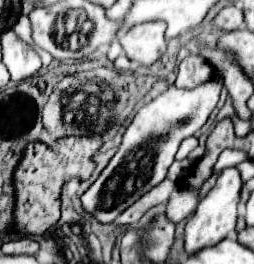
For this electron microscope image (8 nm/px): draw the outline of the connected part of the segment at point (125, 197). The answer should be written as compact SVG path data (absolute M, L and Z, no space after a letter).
M215 70L213 80L197 86L195 90L179 90L171 86L167 92L145 104L125 130L119 152L111 158L107 168L89 186L89 190L81 194L83 210L97 218L101 224L111 224L123 210L127 210L145 192L157 186L167 176L179 144L187 136L193 136L213 112L221 92L221 78L223 76Z

